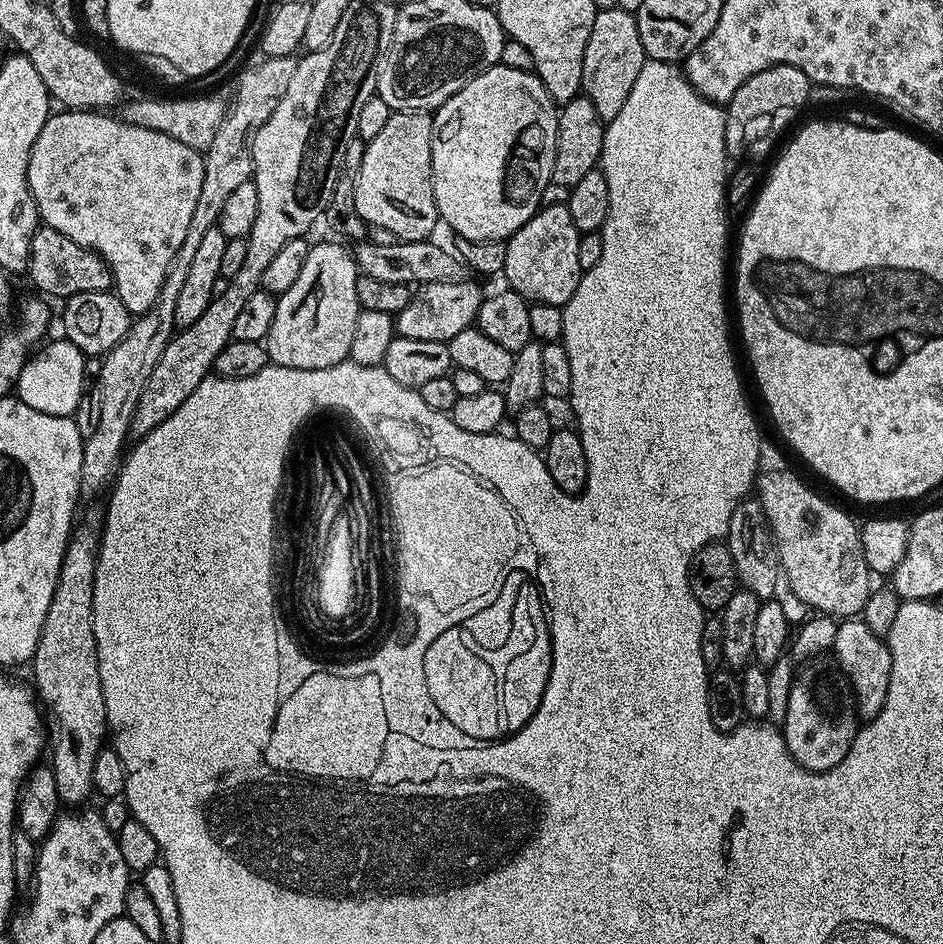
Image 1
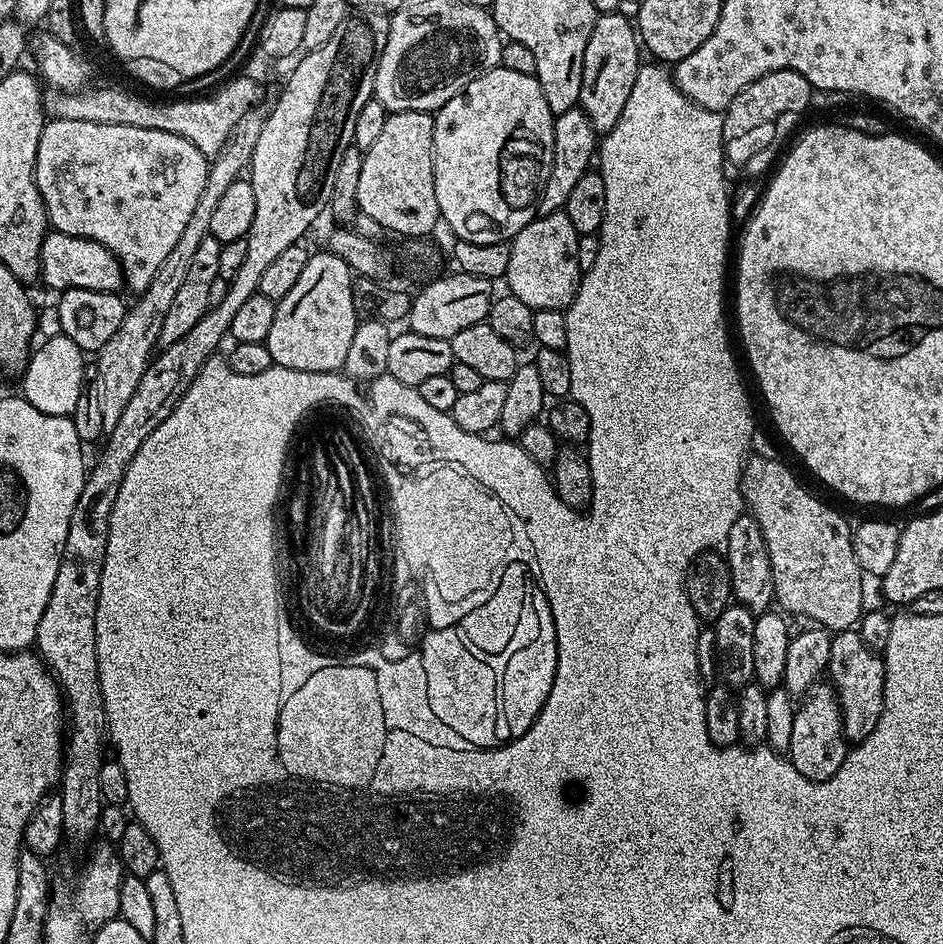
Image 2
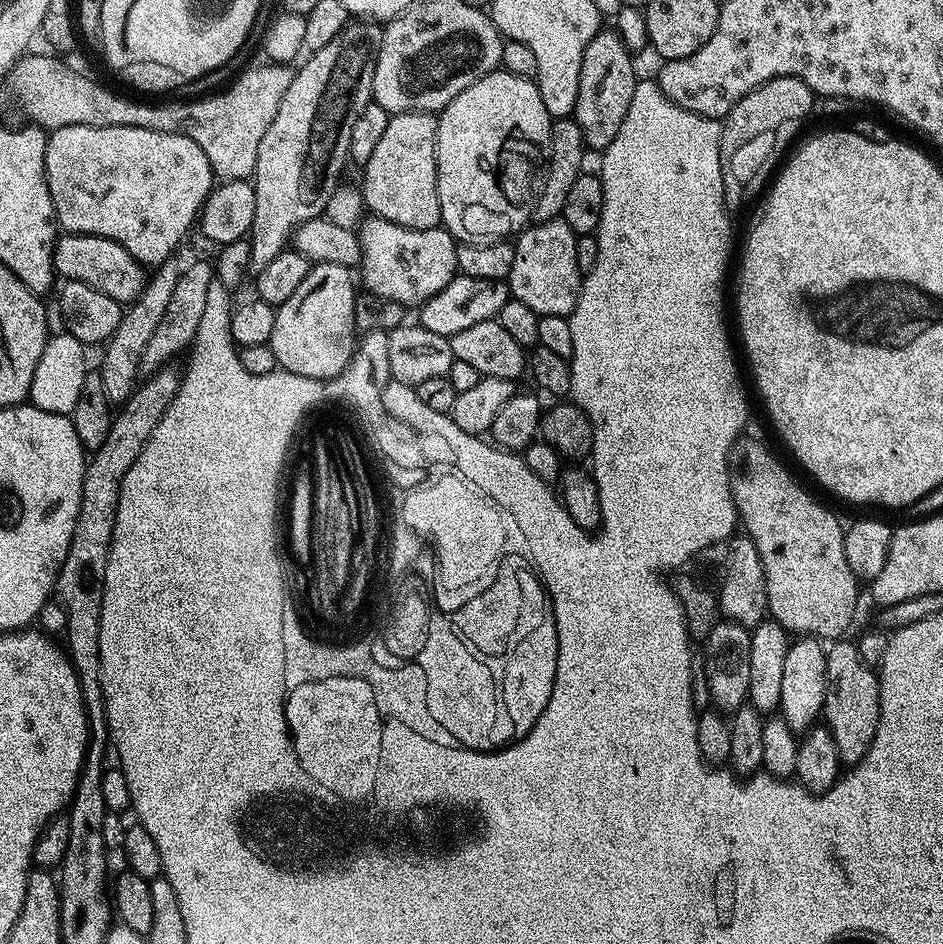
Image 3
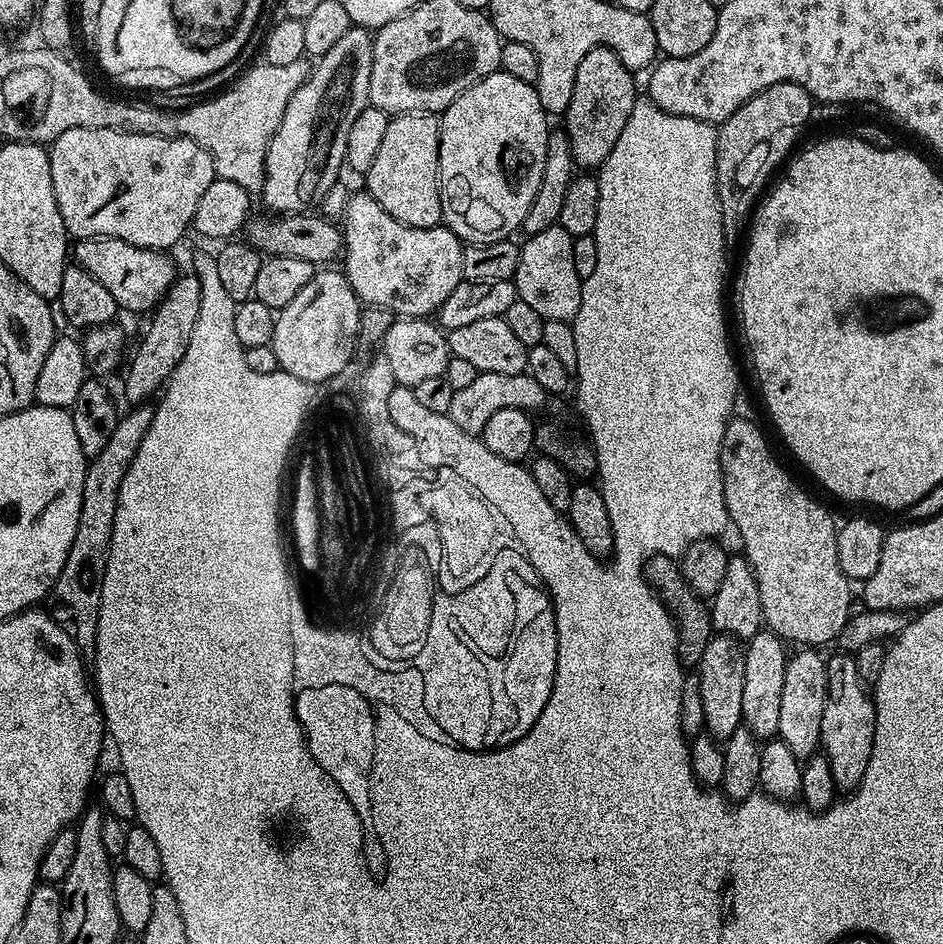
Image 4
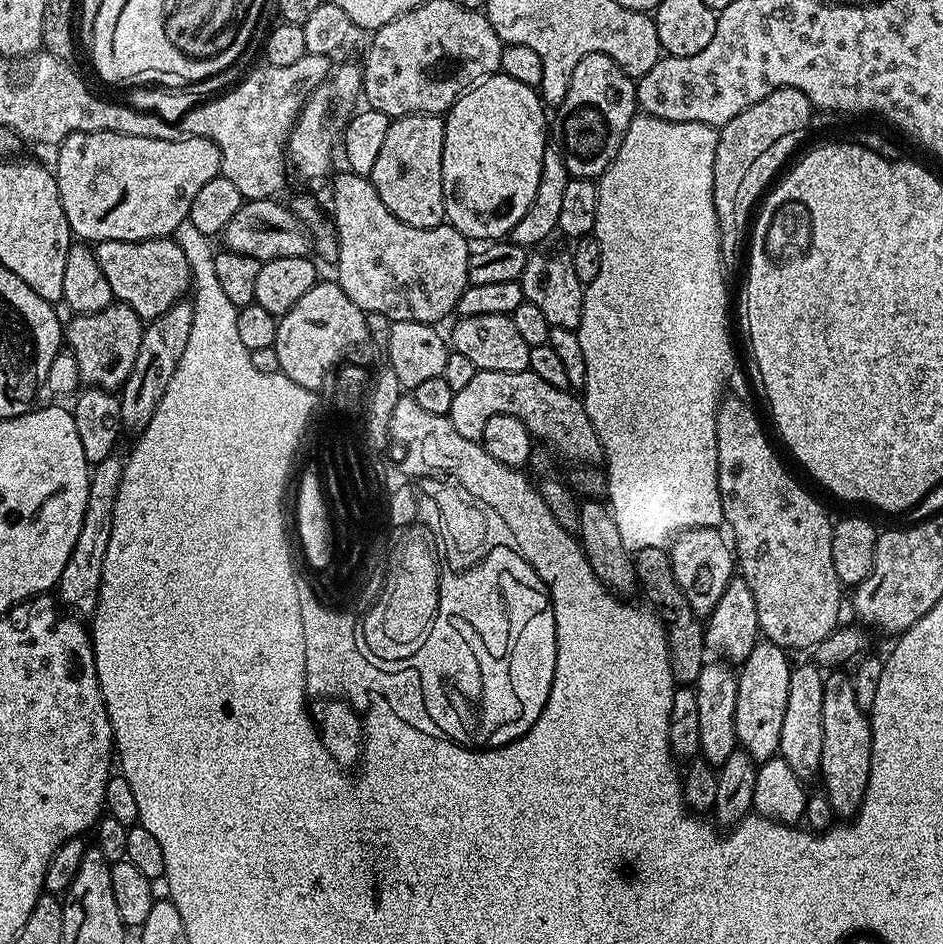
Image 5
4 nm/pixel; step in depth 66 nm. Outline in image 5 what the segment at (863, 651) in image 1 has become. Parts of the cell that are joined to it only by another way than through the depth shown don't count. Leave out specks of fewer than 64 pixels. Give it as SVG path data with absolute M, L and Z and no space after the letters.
M844 670L829 671L824 676L824 693L822 694L822 762L819 779L824 780L822 791L827 796L832 809L836 811L837 817L851 818L862 806L864 791L870 782L871 761L872 721L869 713L862 706L858 706L858 698L854 698L851 675Z

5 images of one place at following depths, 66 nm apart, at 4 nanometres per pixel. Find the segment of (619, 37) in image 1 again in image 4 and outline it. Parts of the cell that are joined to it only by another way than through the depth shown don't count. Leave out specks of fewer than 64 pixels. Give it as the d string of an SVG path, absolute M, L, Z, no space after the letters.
M595 48L578 62L574 78L574 94L570 94L568 109L562 117L562 130L568 136L572 159L581 169L596 170L604 159L614 150L622 126L630 118L634 106L638 103L636 84L632 81L633 69L628 68L618 58L618 54L609 48Z

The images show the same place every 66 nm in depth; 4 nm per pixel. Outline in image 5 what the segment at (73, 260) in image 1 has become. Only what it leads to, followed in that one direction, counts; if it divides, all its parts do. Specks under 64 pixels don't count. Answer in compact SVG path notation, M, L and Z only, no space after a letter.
M175 239L102 240L95 245L94 251L98 258L98 266L102 268L102 274L106 274L106 282L110 282L113 297L130 310L134 310L134 314L138 314L141 321L147 322L166 314L170 306L174 306L189 295L192 271L186 262L186 254L182 254L182 246L178 246Z

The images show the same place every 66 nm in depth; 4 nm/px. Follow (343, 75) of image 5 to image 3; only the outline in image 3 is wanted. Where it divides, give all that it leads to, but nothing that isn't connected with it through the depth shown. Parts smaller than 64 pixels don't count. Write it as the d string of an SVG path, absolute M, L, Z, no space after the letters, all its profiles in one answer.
M350 22L342 30L342 34L338 34L338 38L330 41L330 46L322 46L322 50L311 53L307 57L309 60L300 69L295 69L286 94L282 94L282 106L278 106L278 114L274 114L270 130L262 134L262 142L258 146L258 162L254 173L256 205L250 233L252 257L249 273L262 271L273 258L278 258L278 254L285 251L287 244L284 243L293 239L296 228L302 226L302 222L317 219L325 211L327 200L341 183L340 171L344 164L349 163L350 130L354 130L358 114L362 114L366 105L373 103L374 66L378 62L383 33L383 27L379 23Z

